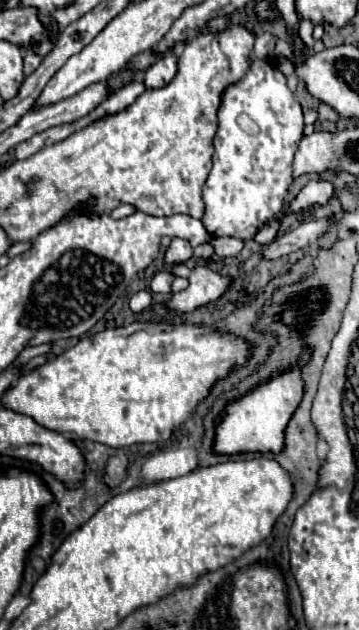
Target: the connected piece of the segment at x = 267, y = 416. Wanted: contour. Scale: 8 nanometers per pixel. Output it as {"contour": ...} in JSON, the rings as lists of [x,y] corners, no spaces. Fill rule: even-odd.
{"contour":[[[299,370],[285,372],[263,386],[257,386],[247,396],[227,404],[221,424],[217,426],[215,452],[237,454],[237,452],[279,452],[283,450],[283,436],[289,418],[303,398],[303,380]]]}

